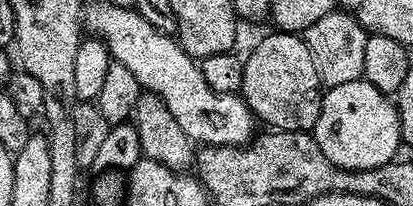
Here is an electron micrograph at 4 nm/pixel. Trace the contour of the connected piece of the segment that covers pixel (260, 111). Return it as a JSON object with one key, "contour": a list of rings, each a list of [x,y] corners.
{"contour":[[[271,31],[251,54],[246,54],[241,96],[256,118],[267,124],[264,126],[284,133],[314,130],[323,94],[317,67],[313,67],[313,55],[309,55],[309,47],[302,36]]]}

